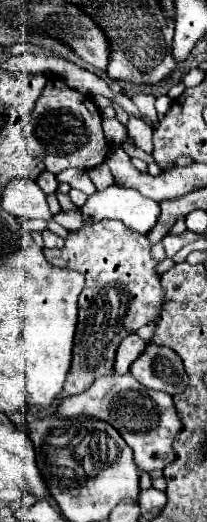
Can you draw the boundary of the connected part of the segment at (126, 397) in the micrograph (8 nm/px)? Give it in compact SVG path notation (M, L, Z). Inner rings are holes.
M130 373L126 375L106 375L98 377L94 385L78 395L72 395L62 401L60 409L56 411L58 415L66 417L78 417L82 415L92 415L96 419L102 419L116 427L116 431L122 435L122 439L132 447L134 451L134 461L142 471L156 471L164 469L174 461L174 451L172 451L172 439L178 433L180 419L176 415L176 407L172 401L172 395L166 395L162 391L146 389L140 385Z

